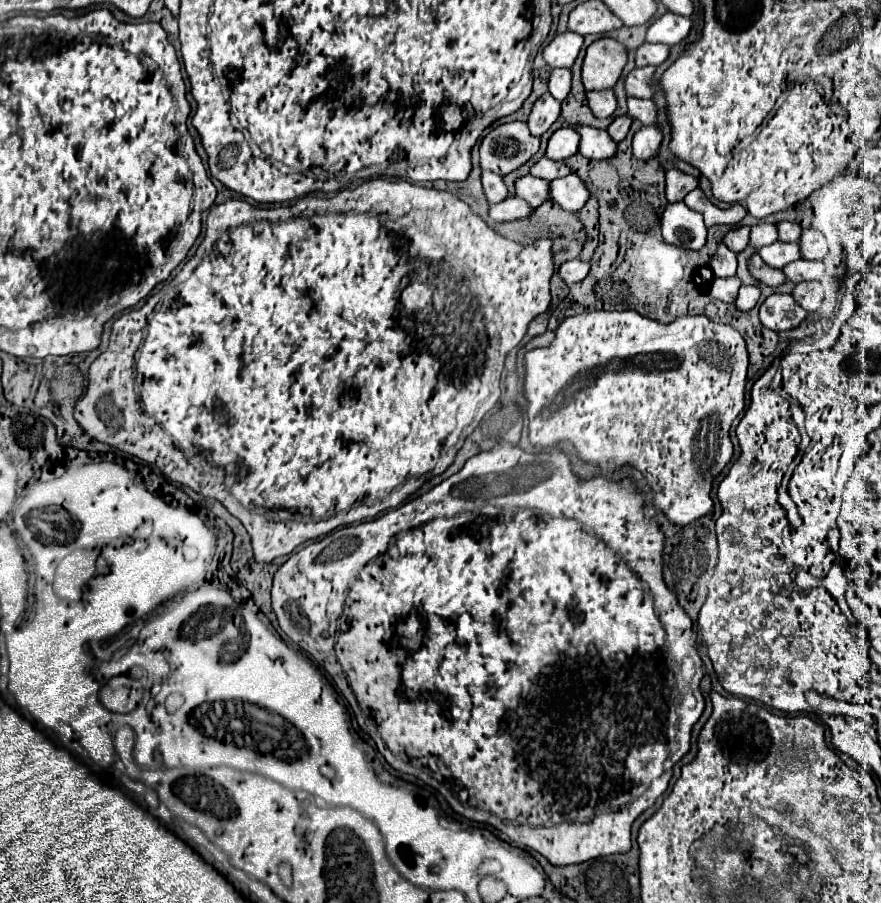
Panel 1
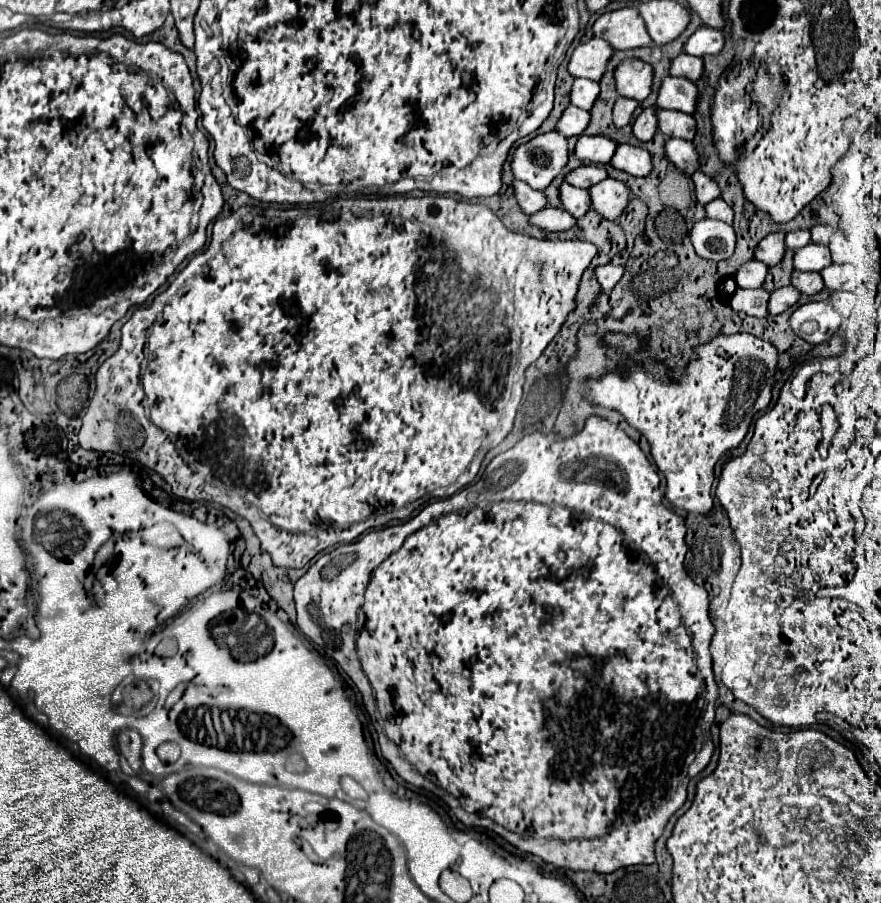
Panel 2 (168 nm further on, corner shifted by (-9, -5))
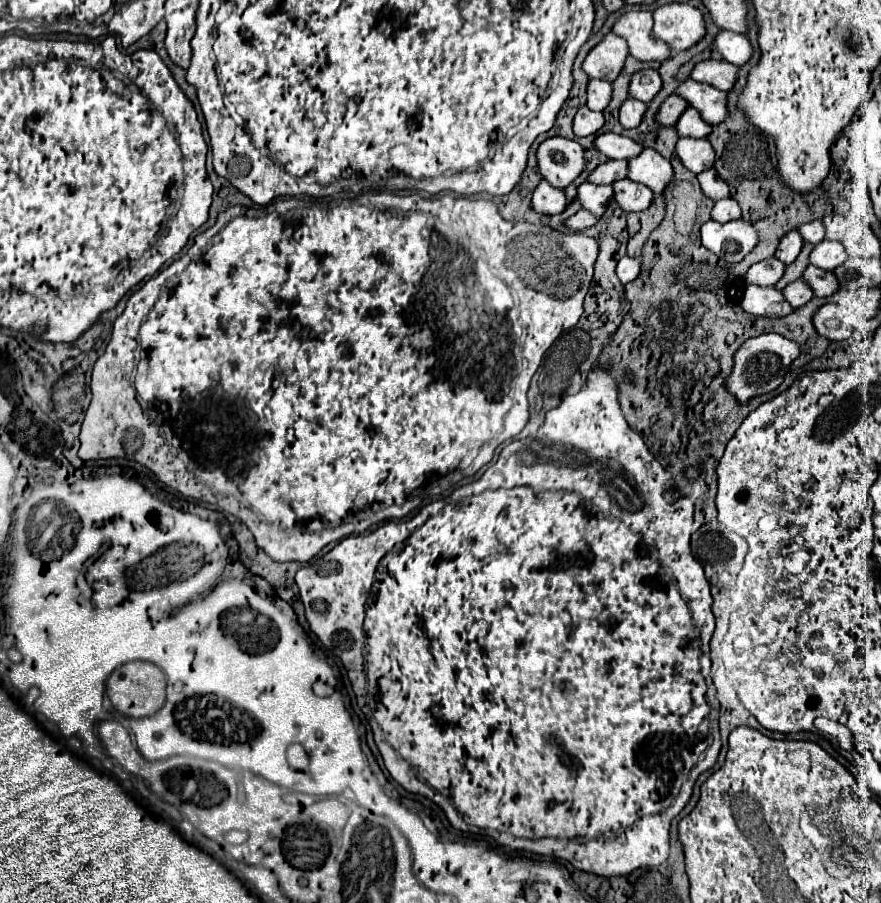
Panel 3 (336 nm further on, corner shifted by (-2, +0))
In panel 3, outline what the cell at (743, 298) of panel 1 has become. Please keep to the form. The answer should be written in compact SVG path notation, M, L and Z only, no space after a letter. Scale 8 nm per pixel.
M806 281L790 283L782 293L784 293L786 301L790 301L792 307L802 307L802 305L806 305L814 297L814 291L810 289L810 285Z

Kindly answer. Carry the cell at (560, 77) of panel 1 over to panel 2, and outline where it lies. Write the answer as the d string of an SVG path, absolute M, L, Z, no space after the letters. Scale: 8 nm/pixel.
M575 78L573 88L571 88L571 104L581 110L589 110L593 106L597 94L599 94L597 82L585 80L585 78Z

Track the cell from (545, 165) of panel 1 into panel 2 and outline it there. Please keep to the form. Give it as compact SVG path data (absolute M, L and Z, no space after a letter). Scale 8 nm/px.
M579 166L575 170L571 170L569 174L565 174L565 182L573 184L577 188L587 188L593 186L597 182L601 182L607 176L607 170L603 166Z

